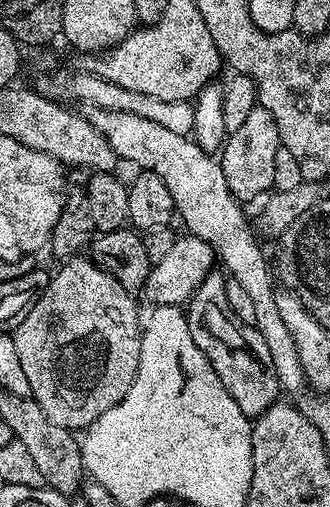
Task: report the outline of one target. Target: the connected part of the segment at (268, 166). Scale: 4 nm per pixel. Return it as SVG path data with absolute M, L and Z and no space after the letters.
M257 105L247 114L246 121L224 140L223 148L218 155L220 168L226 177L226 185L233 197L241 204L248 205L251 199L256 199L259 195L267 196L273 190L274 157L280 154L282 148L278 125L272 114Z

